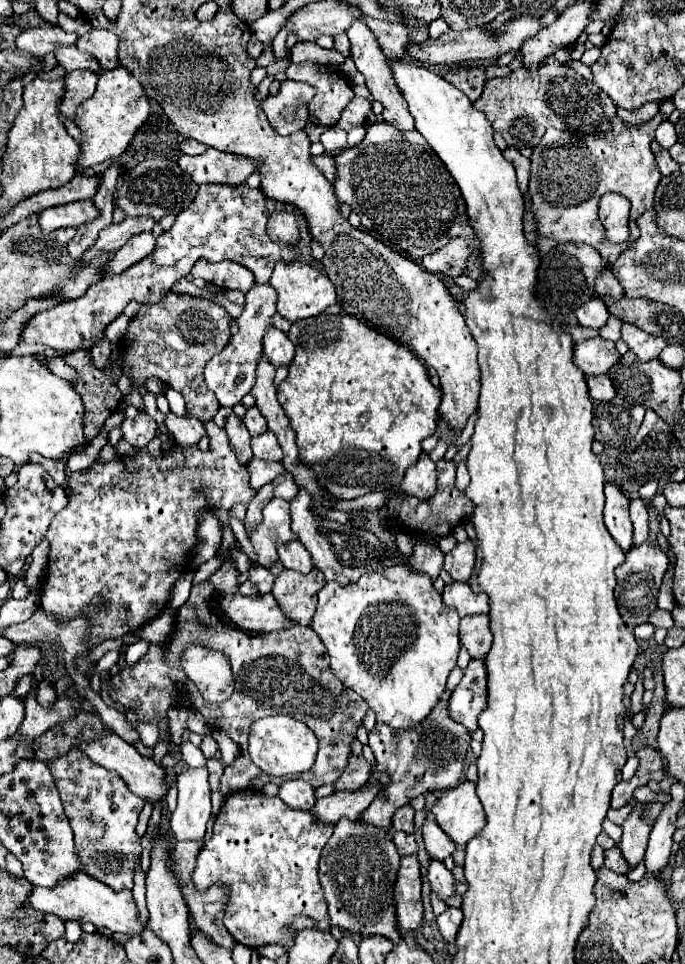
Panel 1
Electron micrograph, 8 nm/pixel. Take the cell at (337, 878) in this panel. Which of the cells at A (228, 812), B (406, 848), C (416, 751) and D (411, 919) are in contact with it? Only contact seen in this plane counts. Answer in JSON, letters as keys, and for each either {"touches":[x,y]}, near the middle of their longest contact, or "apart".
{"A":{"touches":[319,880]},"B":{"touches":[395,844]},"C":{"touches":[374,825]},"D":{"touches":[393,898]}}

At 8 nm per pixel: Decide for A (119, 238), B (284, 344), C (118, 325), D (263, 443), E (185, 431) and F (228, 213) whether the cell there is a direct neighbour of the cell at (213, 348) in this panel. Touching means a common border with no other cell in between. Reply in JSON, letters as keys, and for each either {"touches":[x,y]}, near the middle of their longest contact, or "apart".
{"A":"apart","B":"apart","C":{"touches":[126,331]},"D":"apart","E":{"touches":[195,417]},"F":{"touches":[158,301]}}

